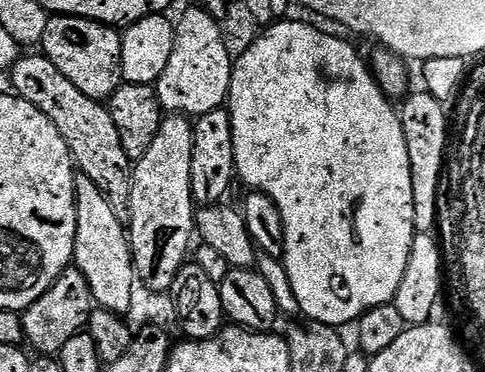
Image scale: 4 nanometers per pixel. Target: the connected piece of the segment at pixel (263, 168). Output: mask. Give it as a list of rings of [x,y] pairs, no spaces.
[[[278,21],[270,23],[257,36],[257,39],[242,56],[234,58],[233,72],[231,73],[231,89],[227,100],[227,110],[231,117],[231,129],[233,130],[233,148],[235,149],[235,172],[236,178],[241,179],[254,192],[271,197],[271,201],[275,201],[275,205],[279,209],[279,213],[283,217],[283,229],[285,230],[284,256],[283,262],[287,269],[287,277],[291,277],[291,289],[295,293],[295,301],[299,301],[299,309],[301,315],[306,320],[312,321],[314,324],[325,324],[328,327],[341,329],[344,323],[352,324],[360,319],[363,313],[367,313],[376,307],[384,307],[392,304],[396,297],[396,291],[399,289],[399,283],[403,280],[404,270],[407,269],[408,254],[411,253],[413,236],[415,228],[415,197],[411,193],[411,157],[407,157],[407,141],[403,137],[403,125],[398,108],[394,106],[388,95],[383,93],[383,89],[378,85],[377,78],[373,75],[370,64],[361,60],[361,55],[348,43],[345,39],[340,39],[337,35],[328,35],[325,31],[320,31],[317,27],[312,27],[309,23],[289,23],[290,21]]]

